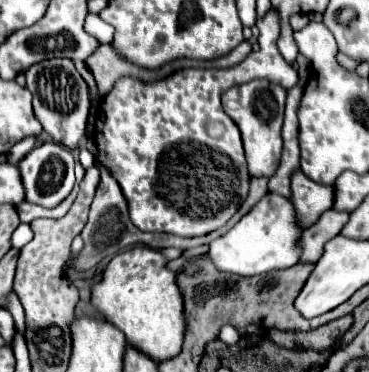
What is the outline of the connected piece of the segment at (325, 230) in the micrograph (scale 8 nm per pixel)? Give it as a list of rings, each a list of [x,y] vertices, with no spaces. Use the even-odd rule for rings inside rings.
[[[326,210],[310,228],[306,228],[300,240],[302,246],[300,262],[318,262],[318,258],[324,254],[324,244],[340,234],[348,218],[350,218],[348,212]]]

